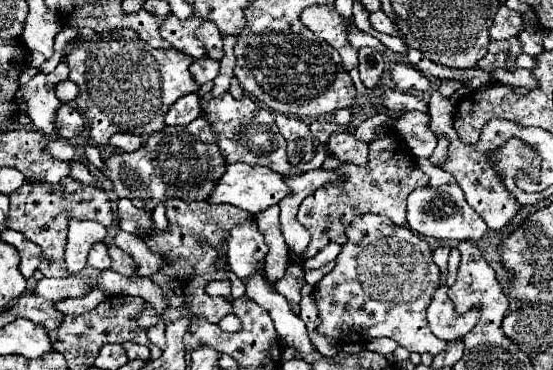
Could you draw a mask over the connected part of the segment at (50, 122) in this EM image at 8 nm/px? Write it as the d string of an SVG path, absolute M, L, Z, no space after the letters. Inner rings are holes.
M65 58L59 62L59 66L49 74L35 74L27 86L21 86L17 90L17 96L23 96L29 104L29 118L35 124L35 128L49 138L57 138L57 108L61 108L61 102L57 100L55 92L49 90L51 84L63 82L69 76L69 66L65 64Z

